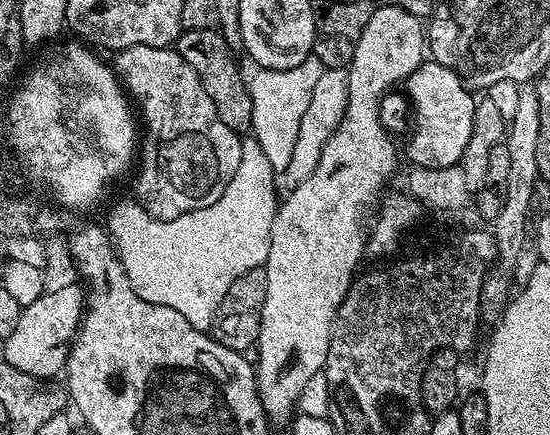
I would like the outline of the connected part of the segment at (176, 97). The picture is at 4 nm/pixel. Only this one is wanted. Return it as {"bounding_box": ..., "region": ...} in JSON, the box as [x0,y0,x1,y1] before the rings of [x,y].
{"bounding_box":[112,46,242,222],"region":[[[133,46],[117,51],[112,65],[118,81],[136,103],[141,121],[142,118],[146,121],[133,197],[159,222],[216,204],[224,196],[224,188],[228,188],[232,176],[236,176],[236,168],[240,168],[242,138],[220,120],[216,104],[204,92],[204,84],[192,72],[192,64],[183,60],[174,48]]]}

